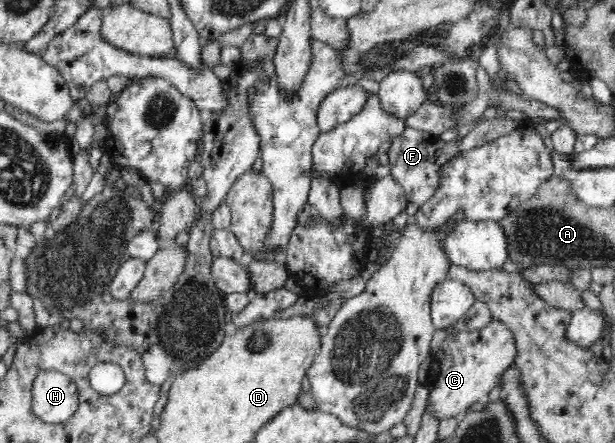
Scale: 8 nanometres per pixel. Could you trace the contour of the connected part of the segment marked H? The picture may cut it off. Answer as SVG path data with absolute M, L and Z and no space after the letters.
M57 371L35 375L31 394L33 411L46 424L68 422L79 409L76 382Z

